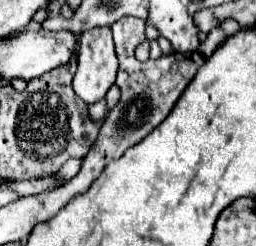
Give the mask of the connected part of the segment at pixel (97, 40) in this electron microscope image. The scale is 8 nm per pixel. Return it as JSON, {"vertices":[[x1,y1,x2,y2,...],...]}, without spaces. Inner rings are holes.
{"vertices":[[92,28,80,34,78,70,74,76,74,92,94,104,106,96,116,82,118,60,110,28]]}

